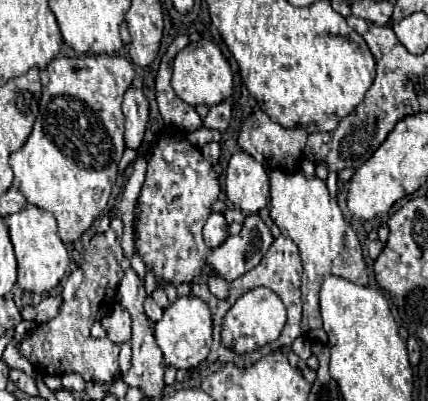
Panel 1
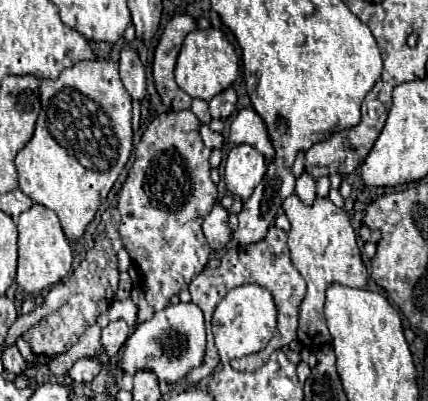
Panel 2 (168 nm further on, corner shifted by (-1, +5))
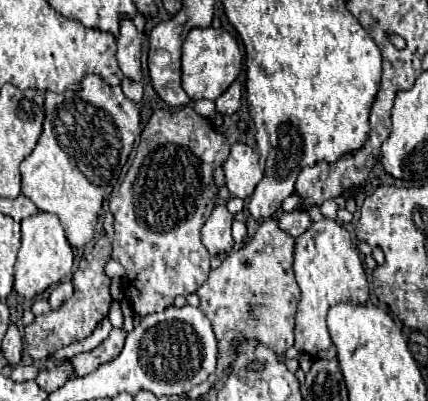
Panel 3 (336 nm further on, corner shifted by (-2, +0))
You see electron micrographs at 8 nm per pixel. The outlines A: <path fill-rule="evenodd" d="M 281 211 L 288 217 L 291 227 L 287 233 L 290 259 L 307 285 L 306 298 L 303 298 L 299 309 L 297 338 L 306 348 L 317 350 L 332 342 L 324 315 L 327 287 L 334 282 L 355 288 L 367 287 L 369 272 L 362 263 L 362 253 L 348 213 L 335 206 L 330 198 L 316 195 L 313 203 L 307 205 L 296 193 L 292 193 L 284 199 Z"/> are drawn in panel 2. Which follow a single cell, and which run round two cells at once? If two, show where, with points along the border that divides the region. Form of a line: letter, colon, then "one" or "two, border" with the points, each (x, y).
A: one

